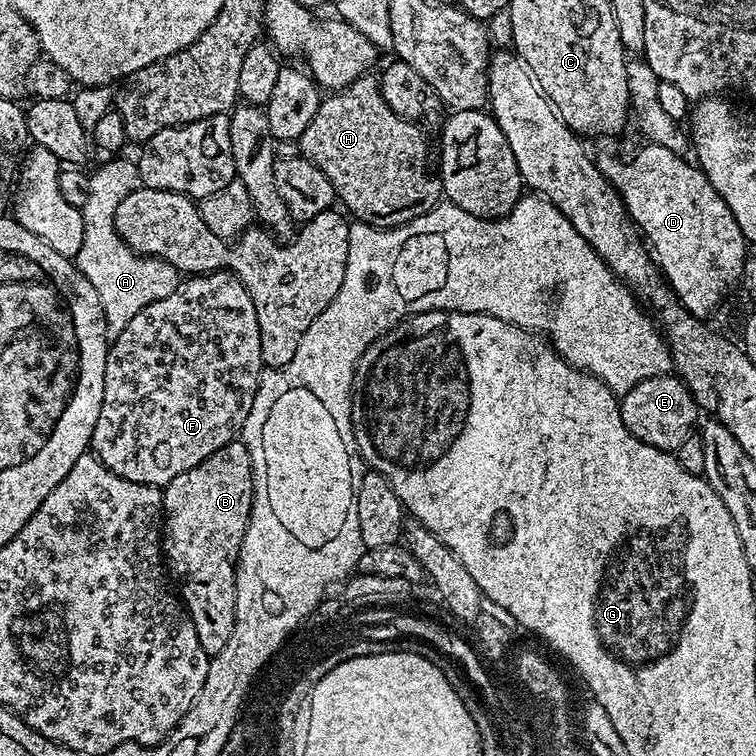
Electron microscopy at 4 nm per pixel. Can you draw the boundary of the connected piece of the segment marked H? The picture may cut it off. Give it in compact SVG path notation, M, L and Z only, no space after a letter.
M369 74L321 99L318 114L300 136L298 152L330 178L337 201L344 203L359 223L399 228L442 200L439 179L428 173L428 144L423 131L419 123L390 110L382 98L379 79Z

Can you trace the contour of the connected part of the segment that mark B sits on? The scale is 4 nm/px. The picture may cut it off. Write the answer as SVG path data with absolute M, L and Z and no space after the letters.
M243 439L232 440L226 446L219 448L214 454L210 454L198 466L178 474L163 489L164 510L162 513L162 528L166 533L166 564L174 575L180 579L180 588L178 587L178 596L185 608L188 609L188 617L194 622L194 630L198 634L198 642L202 642L202 650L206 650L209 658L216 656L230 640L234 634L234 622L236 621L236 565L240 558L240 547L242 546L243 536L248 529L248 523L252 517L252 501L256 495L256 479L252 473L252 459L250 450L244 445Z

